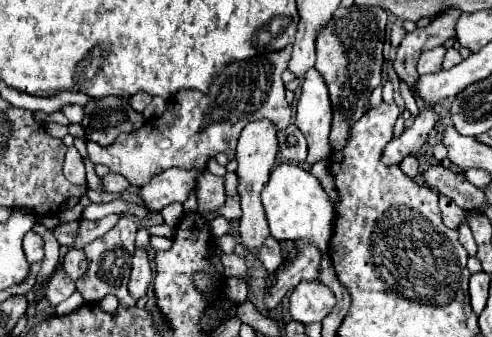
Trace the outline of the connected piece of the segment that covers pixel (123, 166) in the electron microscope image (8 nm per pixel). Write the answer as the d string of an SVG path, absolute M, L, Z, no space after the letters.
M292 45L284 47L284 51L274 51L274 53L264 53L264 55L256 55L248 61L236 61L230 63L214 81L214 85L210 87L208 95L202 95L200 91L180 91L174 95L174 99L170 99L168 109L164 111L164 115L160 115L158 119L150 119L146 125L130 135L120 135L112 145L102 147L96 143L88 143L88 157L92 163L102 163L106 167L110 167L112 173L122 173L132 185L142 187L144 183L148 183L148 179L152 179L154 175L160 175L162 171L166 171L168 167L196 167L202 169L208 161L208 157L216 155L216 153L226 153L228 159L232 159L234 155L234 147L238 141L240 131L256 119L270 119L276 123L276 127L284 129L290 123L290 105L286 101L286 89L282 83L282 73L288 69L288 59L292 55Z

